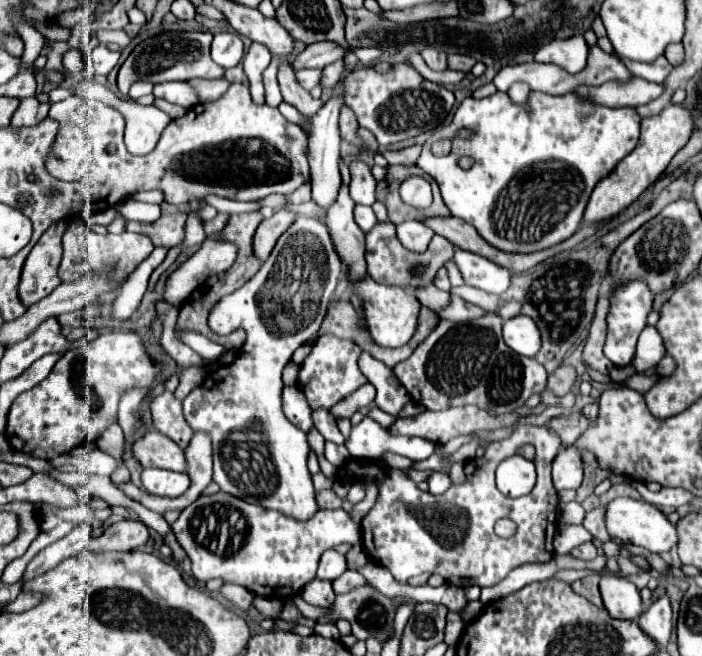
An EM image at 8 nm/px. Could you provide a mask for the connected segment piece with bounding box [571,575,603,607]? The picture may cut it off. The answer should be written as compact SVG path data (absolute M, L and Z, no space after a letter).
M589 575L589 577L585 577L585 579L575 581L571 587L573 587L573 591L575 591L577 595L589 599L589 601L591 601L593 605L597 605L597 607L603 607L601 593L599 593L599 579L601 579L599 575Z

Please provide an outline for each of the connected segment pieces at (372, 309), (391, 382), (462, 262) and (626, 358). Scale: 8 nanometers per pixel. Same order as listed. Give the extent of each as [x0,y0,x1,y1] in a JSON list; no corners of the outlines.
[[357,277,421,347],[359,351,409,417],[453,249,511,295],[603,281,655,367]]

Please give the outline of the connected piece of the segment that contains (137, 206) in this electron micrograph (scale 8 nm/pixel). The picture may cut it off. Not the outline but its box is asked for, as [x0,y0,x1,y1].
[117,199,161,223]

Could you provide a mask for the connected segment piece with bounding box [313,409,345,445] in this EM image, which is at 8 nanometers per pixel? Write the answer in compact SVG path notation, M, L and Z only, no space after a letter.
M325 409L313 411L313 421L315 421L315 429L323 435L325 441L333 441L337 445L345 442L341 431L337 429L337 419L331 415L331 411Z

